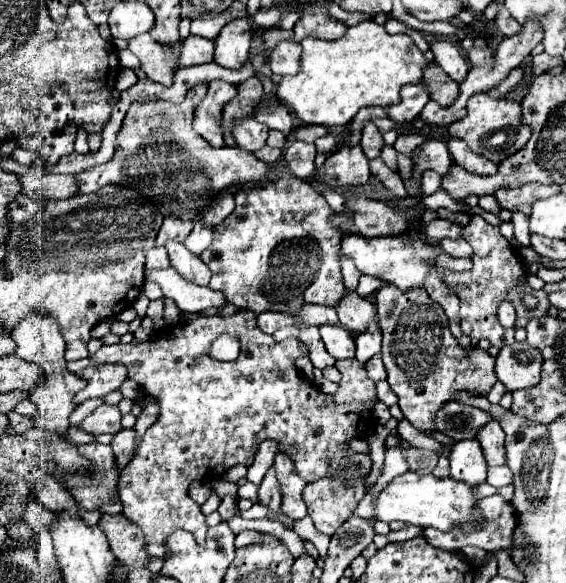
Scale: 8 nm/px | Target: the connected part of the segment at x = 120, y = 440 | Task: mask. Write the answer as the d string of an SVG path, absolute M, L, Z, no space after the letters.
M121 429L119 433L113 435L113 455L115 455L115 463L119 469L123 469L131 457L133 457L133 439L135 439L135 431L133 429Z

